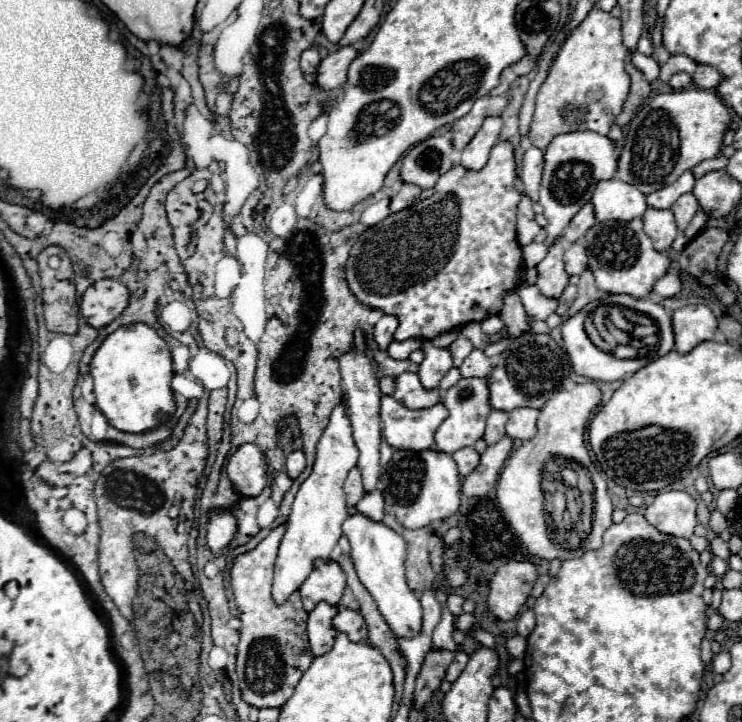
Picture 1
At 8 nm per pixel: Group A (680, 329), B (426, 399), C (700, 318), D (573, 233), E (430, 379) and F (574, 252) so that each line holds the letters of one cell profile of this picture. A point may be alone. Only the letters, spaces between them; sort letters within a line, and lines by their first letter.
A C
B
D
E
F

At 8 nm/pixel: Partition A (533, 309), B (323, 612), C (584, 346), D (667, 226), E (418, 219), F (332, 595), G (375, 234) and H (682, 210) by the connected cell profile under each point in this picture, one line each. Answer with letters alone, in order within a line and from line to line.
A
B
C
D
E G
F
H

